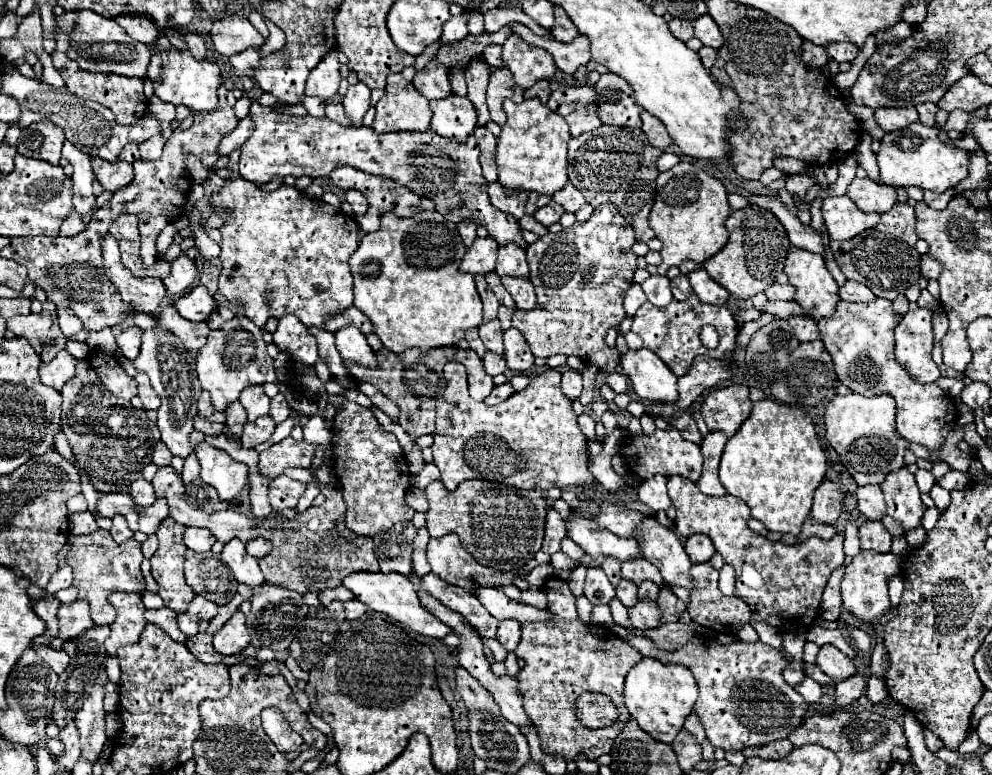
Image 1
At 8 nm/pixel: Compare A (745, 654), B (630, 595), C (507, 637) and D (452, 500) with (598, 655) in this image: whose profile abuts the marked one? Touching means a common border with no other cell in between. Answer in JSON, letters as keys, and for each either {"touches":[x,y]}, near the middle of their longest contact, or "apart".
{"A":{"touches":[634,648]},"B":"apart","C":{"touches":[519,637]},"D":"apart"}

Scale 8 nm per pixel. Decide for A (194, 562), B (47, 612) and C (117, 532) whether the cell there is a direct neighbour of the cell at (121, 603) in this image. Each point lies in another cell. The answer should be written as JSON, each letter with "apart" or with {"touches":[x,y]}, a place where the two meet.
{"A":"apart","B":"apart","C":"apart"}

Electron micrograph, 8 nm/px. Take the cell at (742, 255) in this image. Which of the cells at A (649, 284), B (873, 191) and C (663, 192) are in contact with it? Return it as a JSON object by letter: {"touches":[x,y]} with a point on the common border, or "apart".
{"A":"apart","B":"apart","C":{"touches":[726,241]}}

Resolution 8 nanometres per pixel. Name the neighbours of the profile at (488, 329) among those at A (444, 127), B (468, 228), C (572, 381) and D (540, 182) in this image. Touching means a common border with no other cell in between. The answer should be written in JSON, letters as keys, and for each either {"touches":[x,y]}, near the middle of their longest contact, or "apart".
{"A":"apart","B":"apart","C":"apart","D":"apart"}

